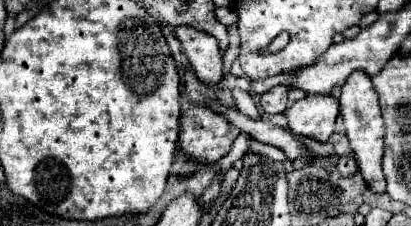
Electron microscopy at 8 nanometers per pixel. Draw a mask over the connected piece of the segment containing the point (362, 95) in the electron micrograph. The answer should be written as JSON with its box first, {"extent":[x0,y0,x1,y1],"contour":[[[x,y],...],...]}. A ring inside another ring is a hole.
{"extent":[340,74,386,194],"contour":[[[352,74],[352,76],[350,76],[350,82],[346,82],[346,86],[342,88],[340,110],[342,110],[342,118],[344,118],[346,136],[348,136],[348,140],[350,140],[352,152],[356,154],[358,170],[360,170],[366,186],[368,186],[372,192],[376,192],[376,194],[386,192],[386,178],[384,178],[384,172],[382,172],[384,120],[382,120],[378,96],[376,96],[376,92],[374,92],[374,88],[372,88],[372,80],[366,78],[366,74]]]}

